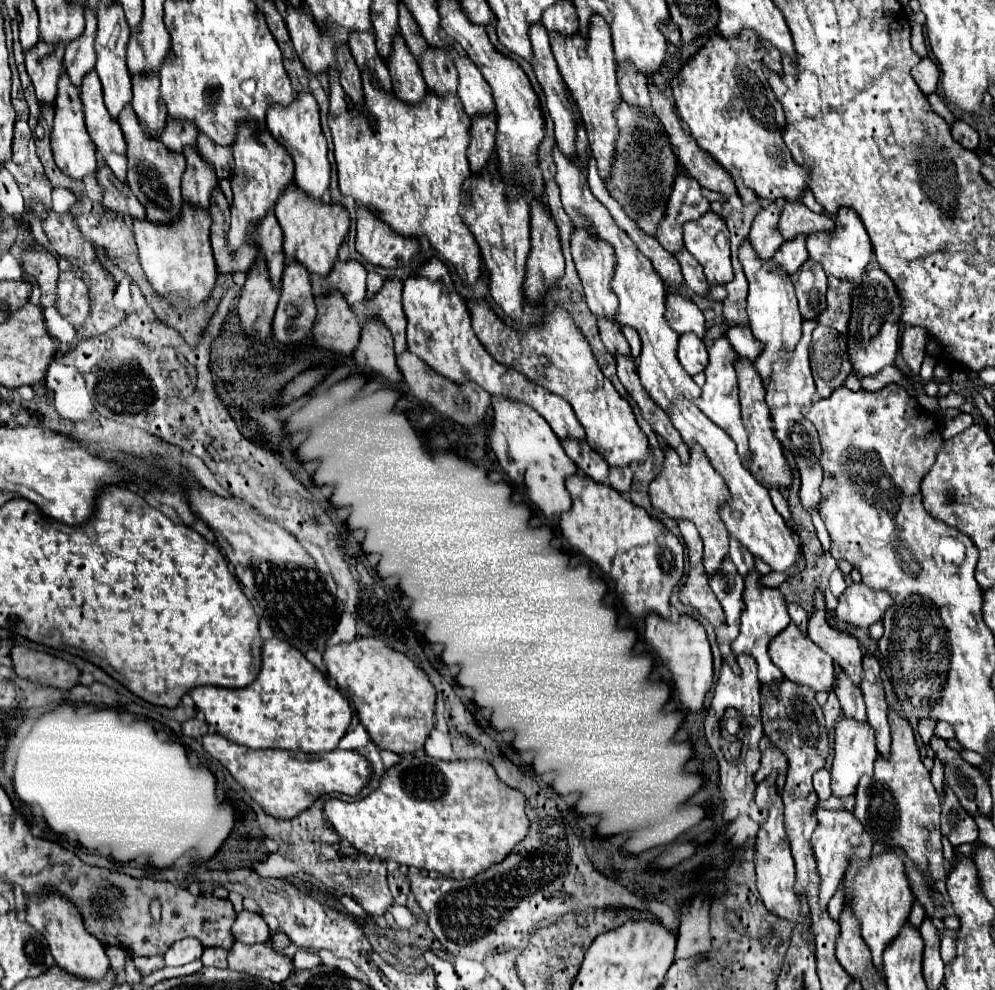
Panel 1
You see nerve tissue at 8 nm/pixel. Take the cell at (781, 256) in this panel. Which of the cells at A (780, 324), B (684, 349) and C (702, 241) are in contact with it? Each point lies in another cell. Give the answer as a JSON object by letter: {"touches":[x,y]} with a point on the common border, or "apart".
{"A":{"touches":[781,267]},"B":"apart","C":"apart"}

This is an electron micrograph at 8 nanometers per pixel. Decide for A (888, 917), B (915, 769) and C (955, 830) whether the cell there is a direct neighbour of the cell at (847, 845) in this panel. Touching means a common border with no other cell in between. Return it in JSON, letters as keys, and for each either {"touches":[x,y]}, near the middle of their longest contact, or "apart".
{"A":{"touches":[850,862]},"B":{"touches":[863,826]},"C":"apart"}

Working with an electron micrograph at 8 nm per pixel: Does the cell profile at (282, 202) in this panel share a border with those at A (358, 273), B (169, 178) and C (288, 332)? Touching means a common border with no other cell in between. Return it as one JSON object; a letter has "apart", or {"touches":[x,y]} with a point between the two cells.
{"A":{"touches":[328,272]},"B":"apart","C":{"touches":[301,264]}}

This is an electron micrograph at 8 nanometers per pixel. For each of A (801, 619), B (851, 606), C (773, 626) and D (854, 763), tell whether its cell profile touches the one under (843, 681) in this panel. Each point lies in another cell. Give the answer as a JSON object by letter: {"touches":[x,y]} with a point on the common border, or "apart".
{"A":"apart","B":"apart","C":"apart","D":{"touches":[853,717]}}

